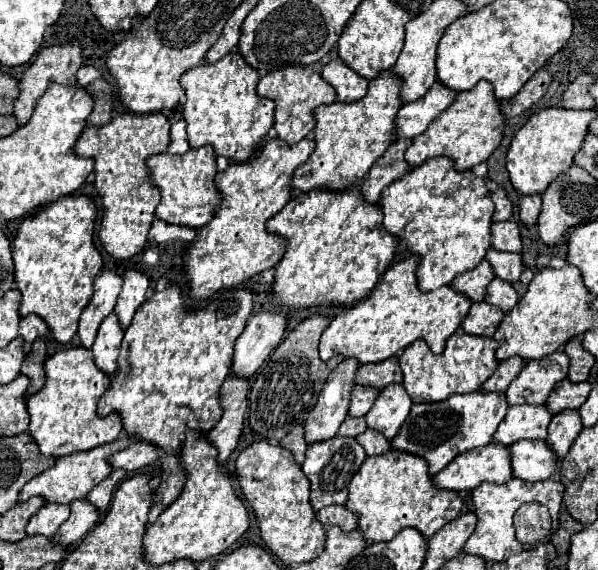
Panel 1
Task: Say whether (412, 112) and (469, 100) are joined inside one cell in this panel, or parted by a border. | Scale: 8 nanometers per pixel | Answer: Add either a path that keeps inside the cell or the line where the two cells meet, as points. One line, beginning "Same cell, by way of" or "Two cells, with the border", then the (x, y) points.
Two cells, with the border (413, 138), (424, 133), (430, 126), (430, 123), (452, 105), (459, 92)

